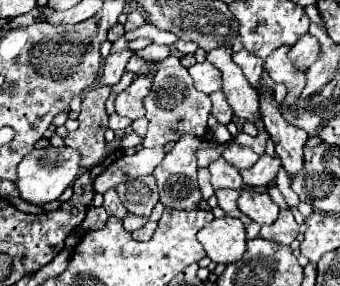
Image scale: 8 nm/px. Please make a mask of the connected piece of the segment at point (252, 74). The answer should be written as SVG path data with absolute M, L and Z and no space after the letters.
M241 50L241 52L233 54L233 62L243 70L247 82L251 86L255 86L257 80L259 80L259 76L261 76L261 70L263 70L263 60L257 58L257 56L253 56L253 54L249 54L247 50Z

